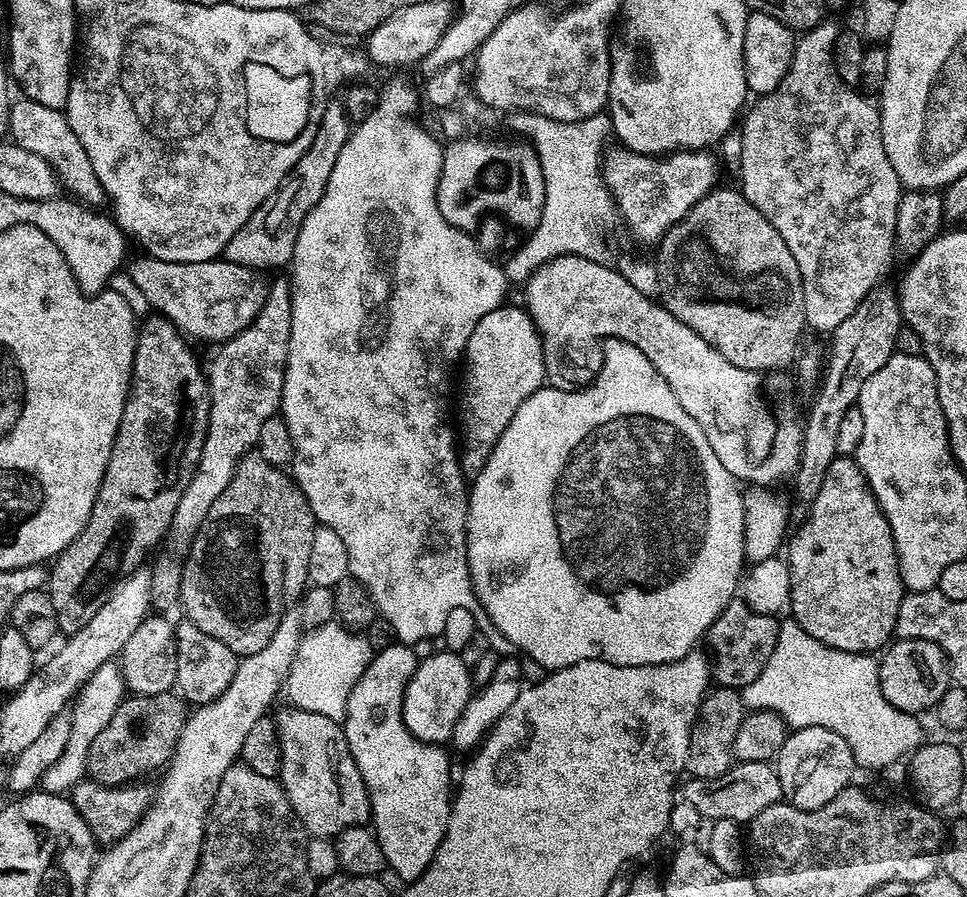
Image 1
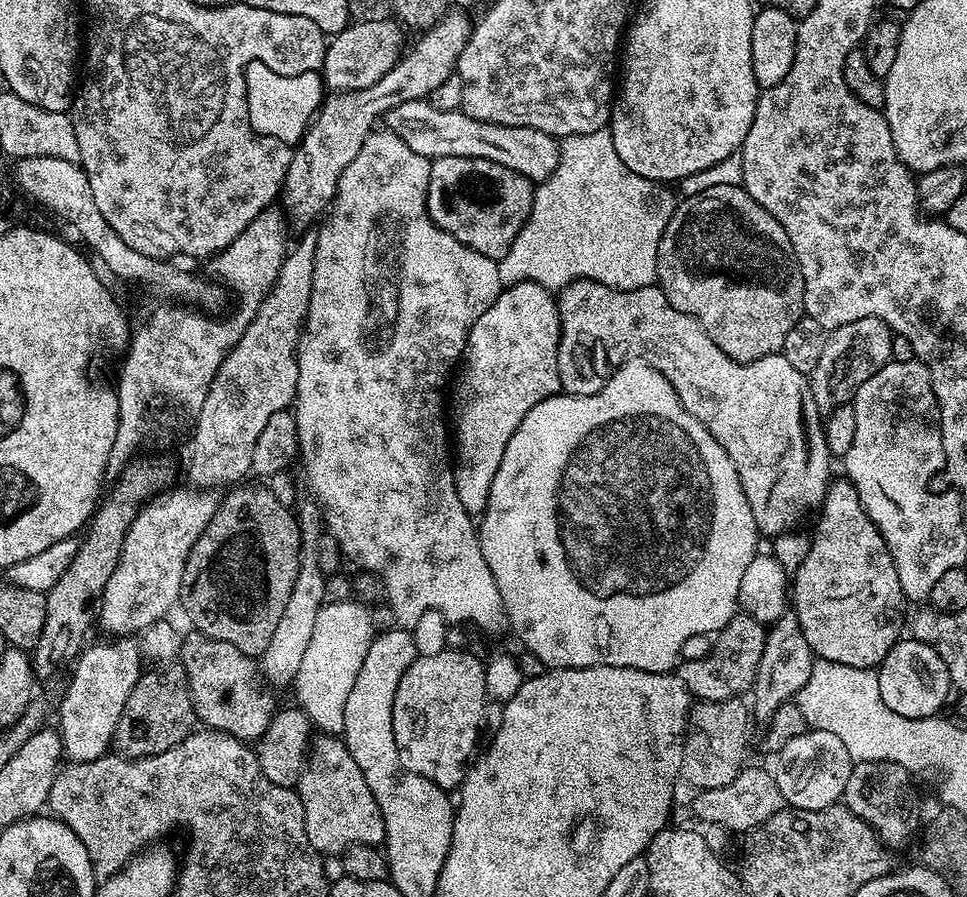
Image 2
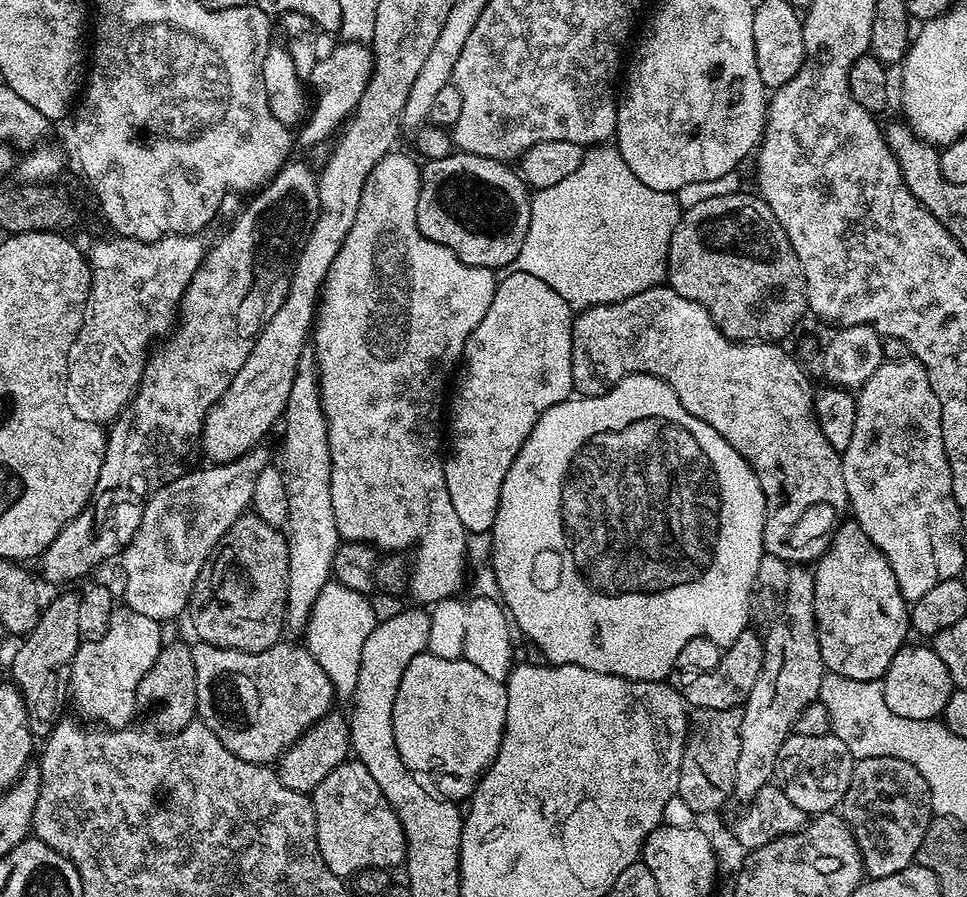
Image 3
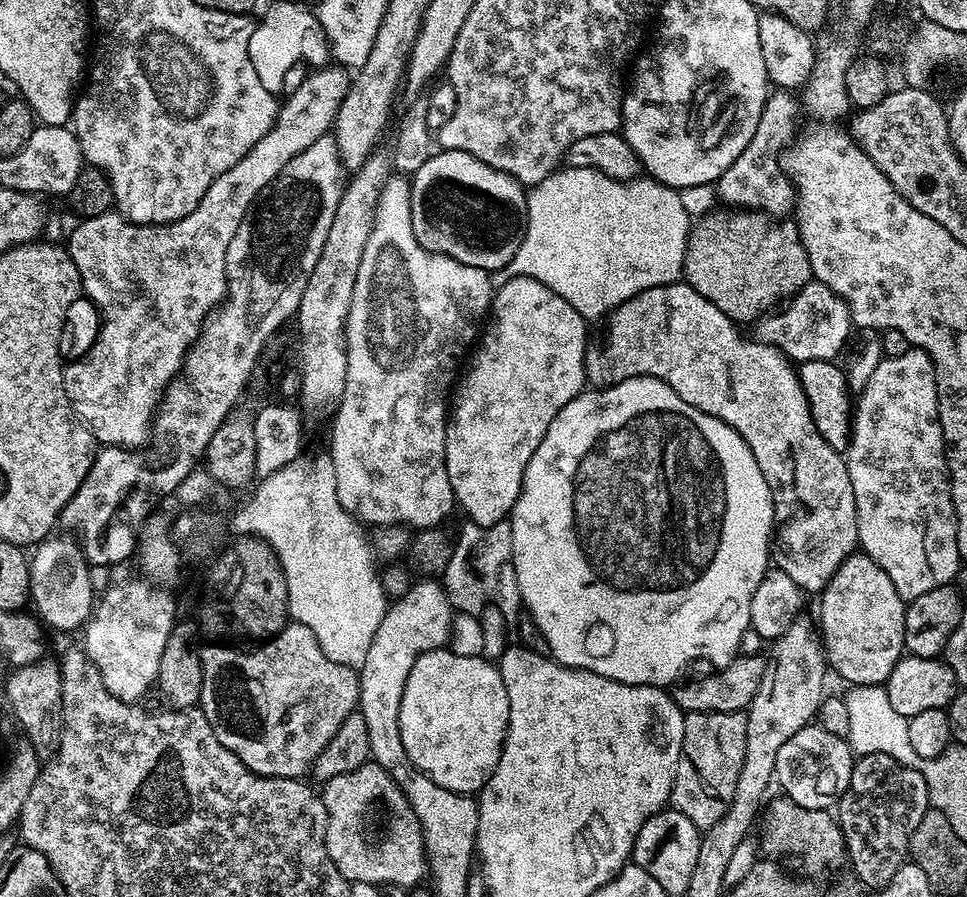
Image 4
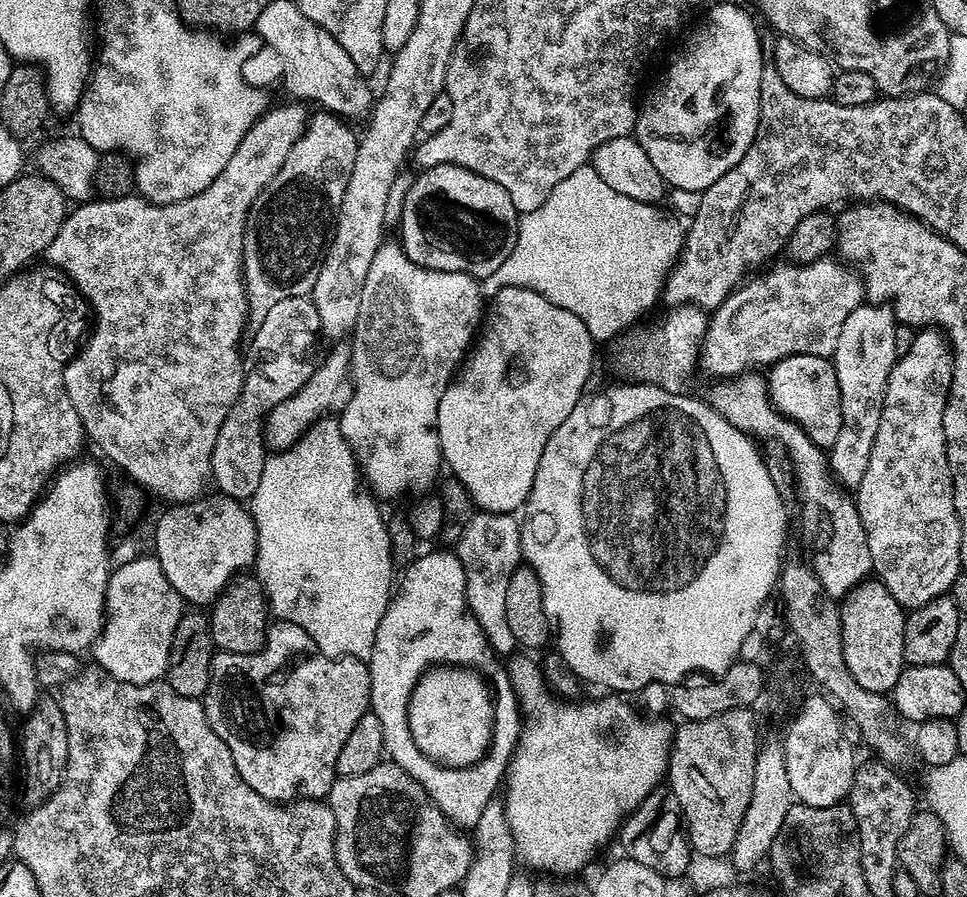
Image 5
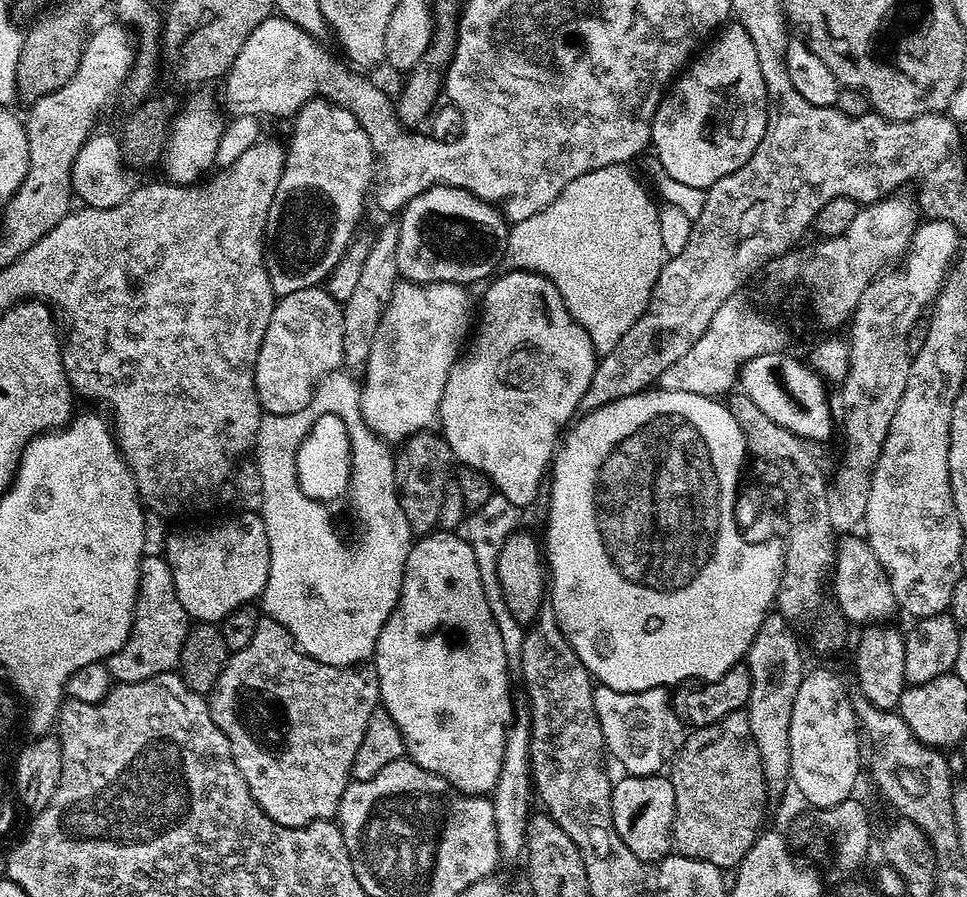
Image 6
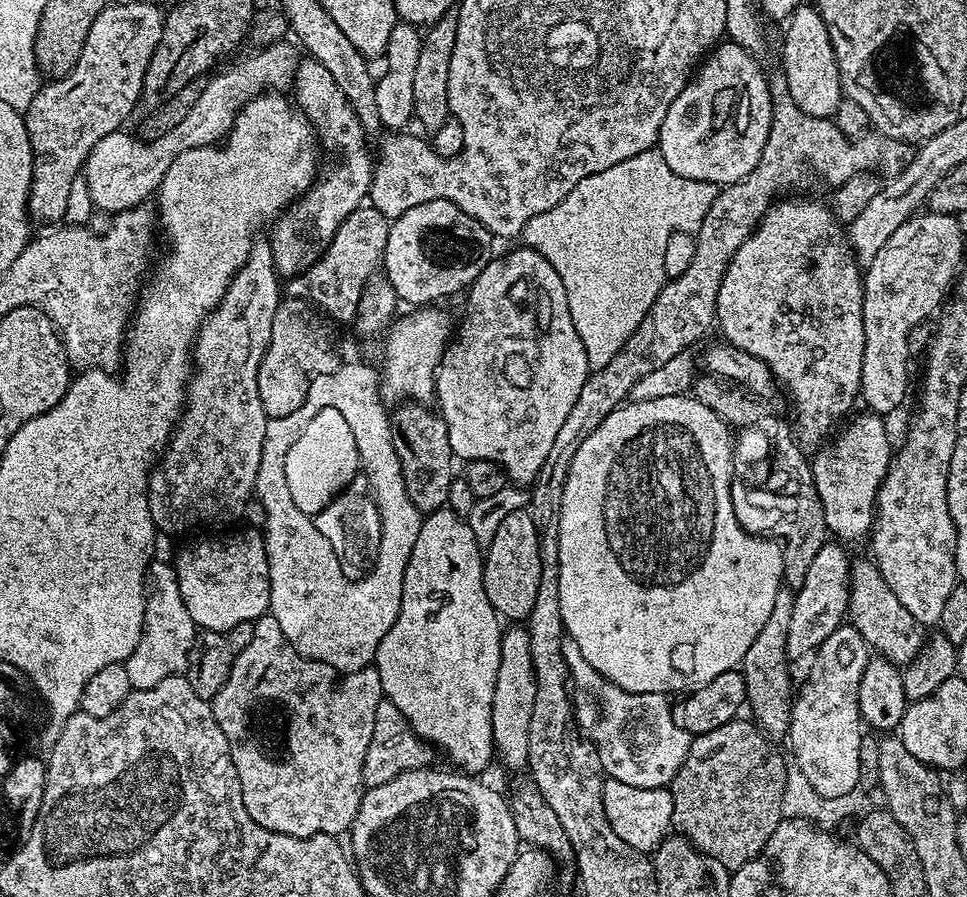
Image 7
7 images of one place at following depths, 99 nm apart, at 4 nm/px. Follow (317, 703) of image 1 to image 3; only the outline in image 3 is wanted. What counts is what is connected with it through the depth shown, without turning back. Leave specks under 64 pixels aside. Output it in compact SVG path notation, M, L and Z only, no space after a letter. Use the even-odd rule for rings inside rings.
M330 582L324 592L318 594L318 602L314 602L314 610L308 619L306 647L326 672L326 678L330 678L332 691L337 697L350 698L354 694L358 686L358 670L362 666L362 646L377 623L370 599L363 592Z

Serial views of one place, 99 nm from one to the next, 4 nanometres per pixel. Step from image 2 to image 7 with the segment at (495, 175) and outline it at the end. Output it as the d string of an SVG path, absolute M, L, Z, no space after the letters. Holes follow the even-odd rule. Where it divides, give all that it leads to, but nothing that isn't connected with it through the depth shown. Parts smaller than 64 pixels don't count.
M435 200L422 202L422 206L414 206L414 210L406 210L394 221L391 221L386 238L386 250L382 261L382 272L394 286L397 297L404 300L408 306L428 306L433 302L440 302L443 296L452 296L455 292L463 293L486 270L486 266L494 258L492 252L494 237L482 222L470 218L454 202L449 200Z

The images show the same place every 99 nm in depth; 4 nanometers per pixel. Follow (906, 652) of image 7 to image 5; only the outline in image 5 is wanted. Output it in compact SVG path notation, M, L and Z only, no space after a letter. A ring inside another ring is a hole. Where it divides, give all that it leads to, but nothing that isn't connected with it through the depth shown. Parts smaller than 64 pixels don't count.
M747 370L738 376L721 379L714 384L716 385L709 390L708 396L706 395L706 402L719 416L724 416L726 422L730 422L739 432L747 432L757 441L773 440L778 447L784 448L783 455L790 461L798 484L800 480L800 536L804 539L809 554L812 555L811 570L818 578L818 582L822 582L822 590L828 596L833 598L847 596L853 588L858 587L873 575L870 542L866 542L866 530L862 526L862 518L856 509L856 501L841 485L836 483L828 467L825 449L819 448L794 421L788 419L787 415L776 407L772 393L768 390L768 381L759 371Z

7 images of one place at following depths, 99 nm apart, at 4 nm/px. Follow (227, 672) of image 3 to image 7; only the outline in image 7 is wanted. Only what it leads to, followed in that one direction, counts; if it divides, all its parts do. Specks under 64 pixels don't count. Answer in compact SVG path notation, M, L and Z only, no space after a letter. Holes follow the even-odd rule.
M272 615L259 616L254 622L254 638L250 638L246 650L235 653L232 669L222 690L218 690L218 694L210 701L214 718L218 722L218 726L222 726L222 734L226 734L226 742L230 742L230 754L234 762L234 770L238 774L246 814L250 814L250 818L254 818L254 822L258 822L258 826L294 838L310 838L319 832L334 837L339 837L340 832L347 833L358 812L360 798L366 791L362 782L362 762L366 762L370 734L374 734L374 714L378 711L378 702L382 699L385 699L382 678L375 666L369 666L357 672L339 672L334 670L334 666L326 666L326 662L308 660L302 654L298 654L298 650L294 650L294 646L290 646L286 634L282 634L282 626L278 626L278 622Z

